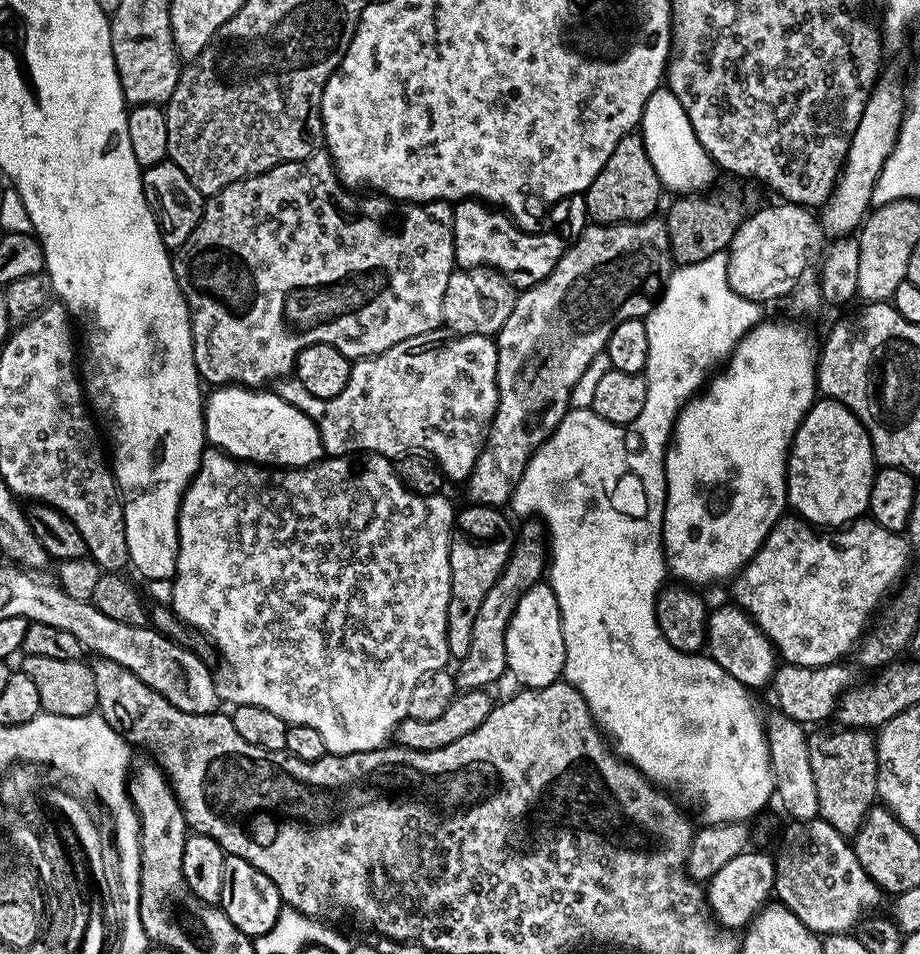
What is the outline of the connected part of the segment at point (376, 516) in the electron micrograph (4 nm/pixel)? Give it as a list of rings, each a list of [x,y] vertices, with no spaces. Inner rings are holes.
[[[211,446],[205,447],[200,459],[200,469],[196,471],[196,477],[188,483],[188,489],[184,492],[184,497],[180,503],[180,513],[178,514],[178,558],[176,559],[176,575],[170,581],[172,587],[172,601],[170,607],[176,613],[176,617],[183,624],[189,624],[196,628],[202,635],[207,636],[216,645],[217,653],[222,657],[222,664],[228,669],[224,672],[223,680],[216,685],[216,694],[221,701],[229,700],[229,705],[253,704],[262,706],[266,710],[271,710],[273,714],[278,714],[289,725],[306,725],[317,730],[322,735],[322,740],[326,742],[329,755],[345,756],[348,753],[370,752],[376,748],[383,747],[389,738],[395,733],[397,725],[408,715],[411,695],[414,688],[422,678],[430,673],[443,671],[449,664],[451,656],[449,654],[449,643],[446,639],[446,622],[448,621],[448,603],[450,602],[450,542],[452,541],[452,530],[454,527],[454,507],[447,500],[447,495],[439,496],[419,496],[408,489],[402,481],[396,477],[395,463],[387,456],[380,456],[377,452],[367,454],[356,454],[346,456],[333,456],[322,458],[309,468],[273,468],[262,464],[254,464],[247,460],[235,460],[226,452],[221,452],[219,448]]]

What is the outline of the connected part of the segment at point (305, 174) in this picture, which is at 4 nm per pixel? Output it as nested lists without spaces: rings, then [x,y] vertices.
[[[324,150],[315,152],[315,154],[305,160],[286,162],[285,164],[274,166],[257,176],[247,176],[246,179],[234,182],[230,186],[223,188],[222,191],[215,192],[212,196],[207,197],[204,213],[198,222],[198,226],[194,226],[190,238],[186,238],[186,242],[182,242],[182,246],[175,249],[174,255],[172,256],[172,269],[176,275],[176,281],[182,290],[184,301],[188,304],[188,317],[192,323],[194,362],[196,363],[196,369],[200,372],[201,381],[205,385],[212,384],[208,386],[243,386],[245,388],[260,390],[265,386],[271,385],[273,382],[279,382],[285,379],[295,369],[298,354],[302,350],[306,350],[306,346],[332,344],[338,350],[342,350],[342,354],[347,356],[349,360],[355,362],[382,354],[386,350],[390,350],[390,346],[398,346],[398,342],[406,342],[406,338],[418,338],[419,336],[425,336],[427,332],[436,332],[444,324],[442,302],[446,298],[446,282],[450,282],[450,274],[457,267],[456,255],[454,254],[454,214],[452,213],[452,209],[453,205],[447,200],[431,200],[428,204],[409,204],[399,200],[390,200],[383,194],[357,195],[355,191],[349,190],[345,185],[340,183],[340,177],[336,175],[336,166],[332,163],[331,156]]]

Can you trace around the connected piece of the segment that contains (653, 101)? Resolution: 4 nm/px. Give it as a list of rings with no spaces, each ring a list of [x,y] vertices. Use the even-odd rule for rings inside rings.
[[[658,87],[654,90],[654,94],[650,94],[638,131],[640,137],[644,139],[646,154],[650,154],[654,170],[658,170],[660,183],[668,192],[696,194],[713,187],[712,179],[718,175],[718,169],[712,163],[710,154],[706,154],[702,142],[698,142],[694,126],[690,126],[690,118],[686,118],[686,110],[682,110],[682,102],[674,98],[668,87]]]

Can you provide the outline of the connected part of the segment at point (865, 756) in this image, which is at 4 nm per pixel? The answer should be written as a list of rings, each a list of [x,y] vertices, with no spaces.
[[[824,726],[809,735],[808,749],[810,770],[814,770],[814,786],[818,790],[819,819],[830,822],[838,834],[855,837],[866,814],[878,800],[876,787],[880,767],[876,757],[876,736],[862,728],[832,726],[828,729]]]

